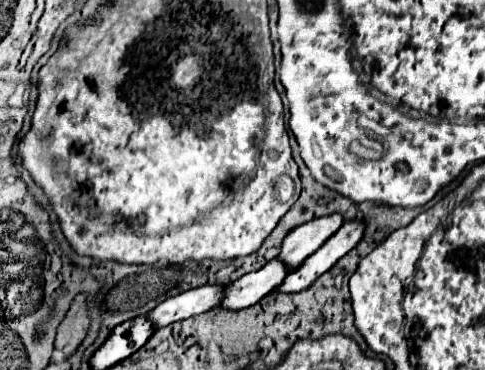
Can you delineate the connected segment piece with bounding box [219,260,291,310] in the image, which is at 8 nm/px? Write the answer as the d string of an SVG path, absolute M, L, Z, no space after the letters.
M279 260L267 262L261 270L249 272L245 276L241 276L239 280L227 284L223 290L223 300L221 300L219 308L223 308L223 310L249 308L251 304L255 304L263 296L267 296L275 286L279 286L279 282L283 282L283 278L289 272L291 270L283 268L283 264L279 264Z

